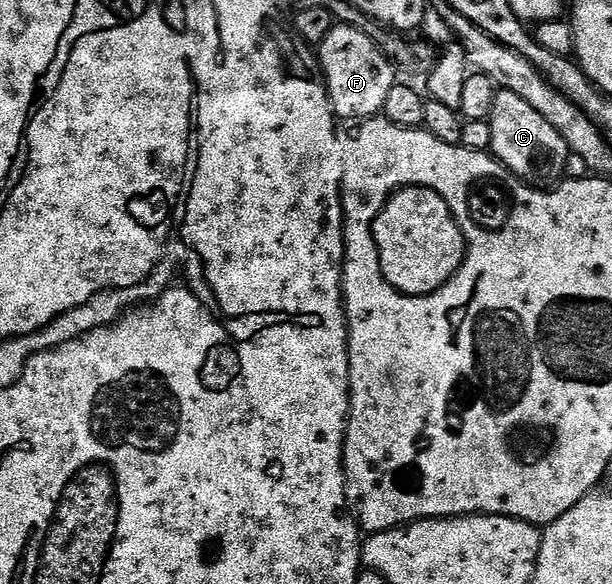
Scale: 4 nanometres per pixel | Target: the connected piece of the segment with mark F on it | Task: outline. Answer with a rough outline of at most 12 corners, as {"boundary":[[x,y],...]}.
{"boundary":[[334,25],[320,73],[338,119],[384,111],[398,71],[359,26]]}

